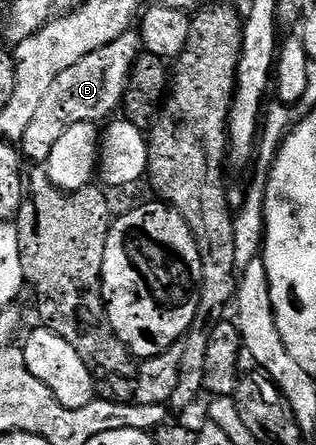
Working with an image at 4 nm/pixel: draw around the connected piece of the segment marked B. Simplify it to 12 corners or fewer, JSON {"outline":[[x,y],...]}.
{"outline":[[138,31],[85,54],[49,86],[21,141],[46,165],[57,138],[120,111]]}

